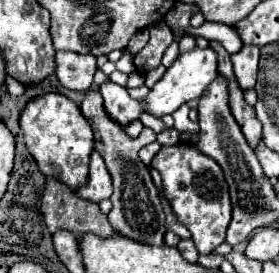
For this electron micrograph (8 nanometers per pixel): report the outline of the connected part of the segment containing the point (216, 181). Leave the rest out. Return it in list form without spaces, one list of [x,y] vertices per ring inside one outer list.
[[[178,142],[174,146],[162,146],[152,160],[162,176],[164,198],[170,204],[176,220],[192,232],[192,240],[200,254],[210,254],[226,238],[228,224],[232,220],[232,204],[229,188],[220,166],[209,156],[204,156],[194,144]]]

